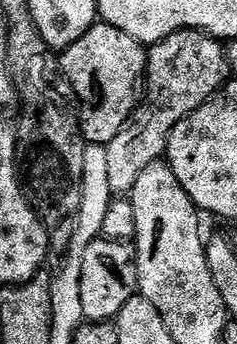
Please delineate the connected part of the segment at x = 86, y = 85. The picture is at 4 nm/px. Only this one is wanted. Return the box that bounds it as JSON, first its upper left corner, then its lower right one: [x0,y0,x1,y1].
[61,23,147,145]

